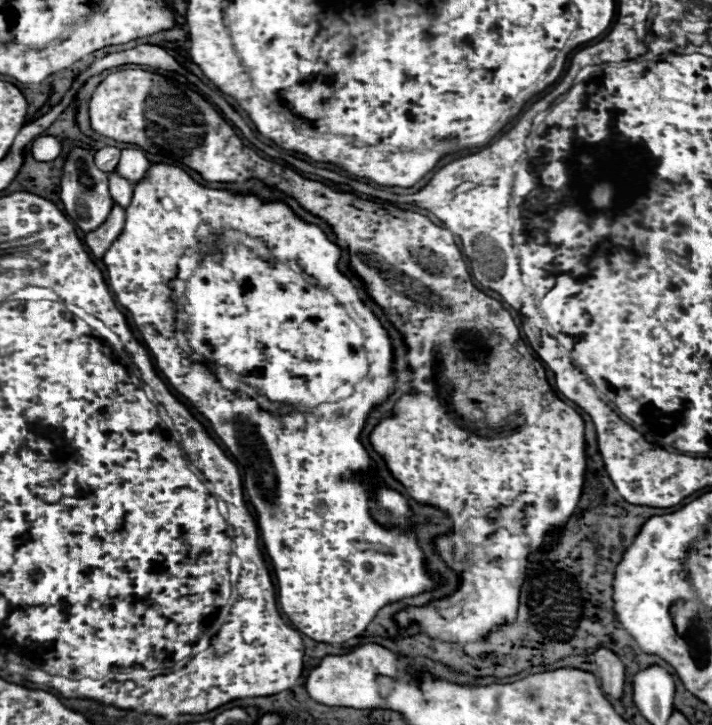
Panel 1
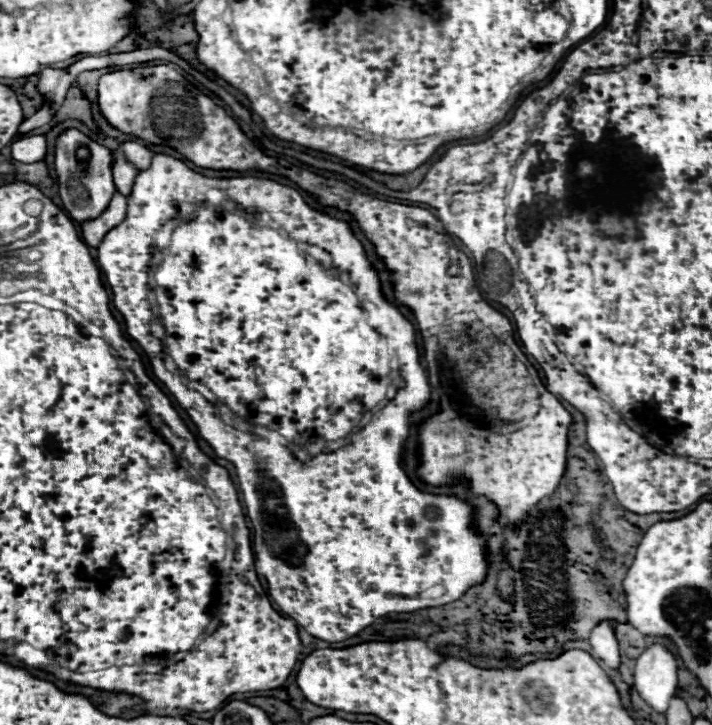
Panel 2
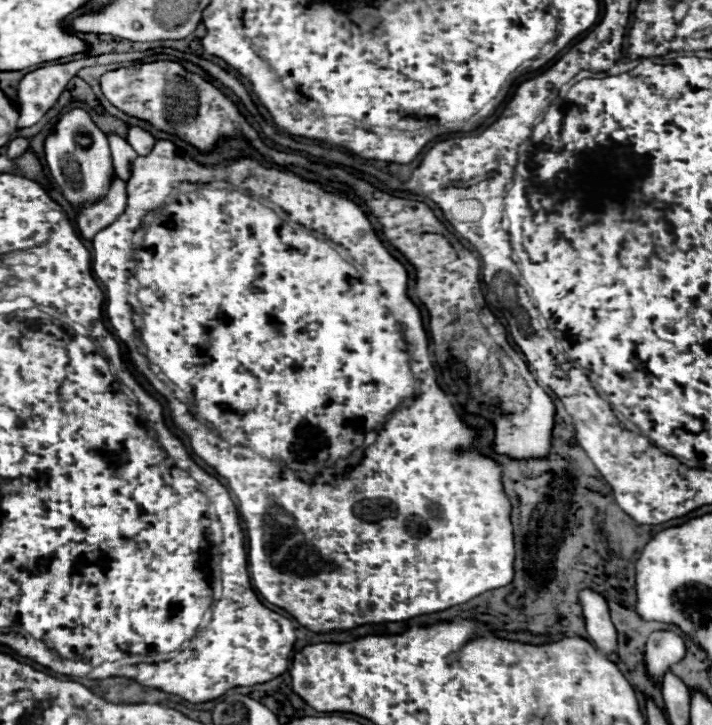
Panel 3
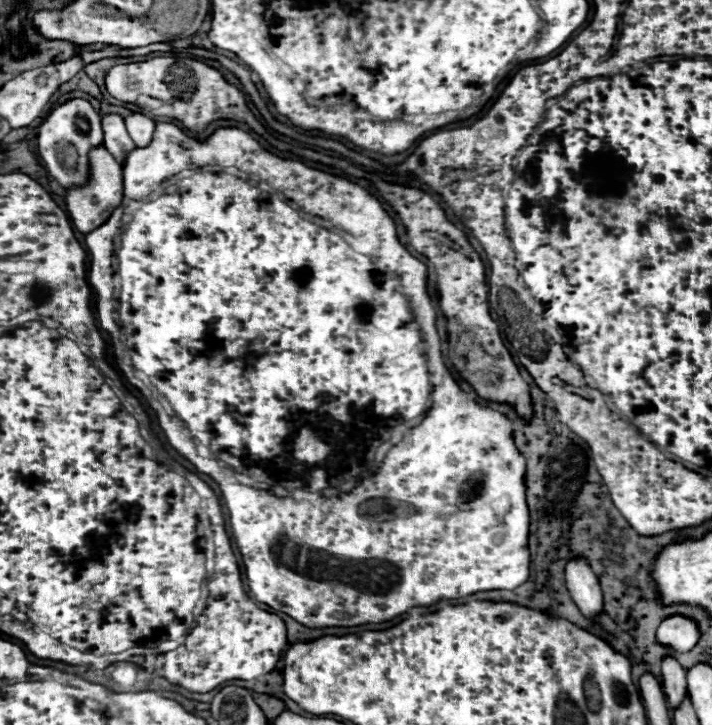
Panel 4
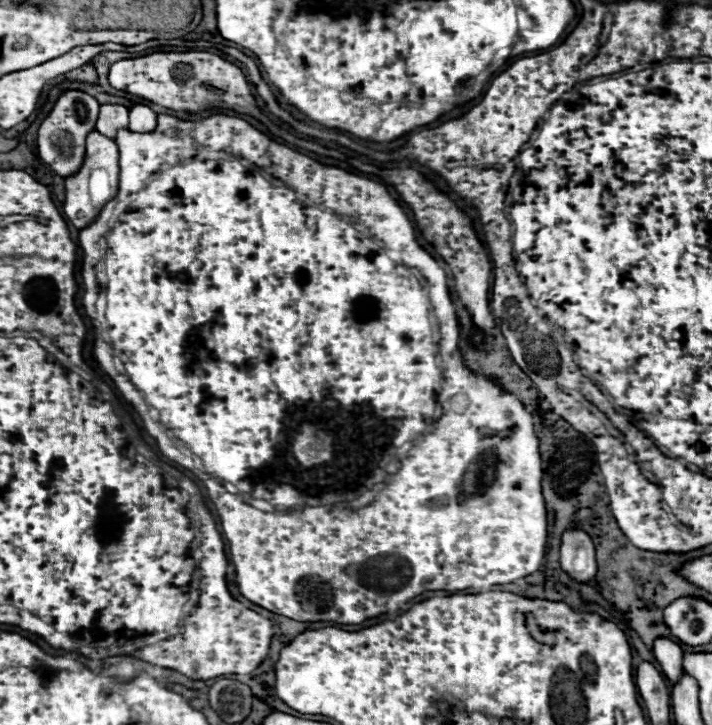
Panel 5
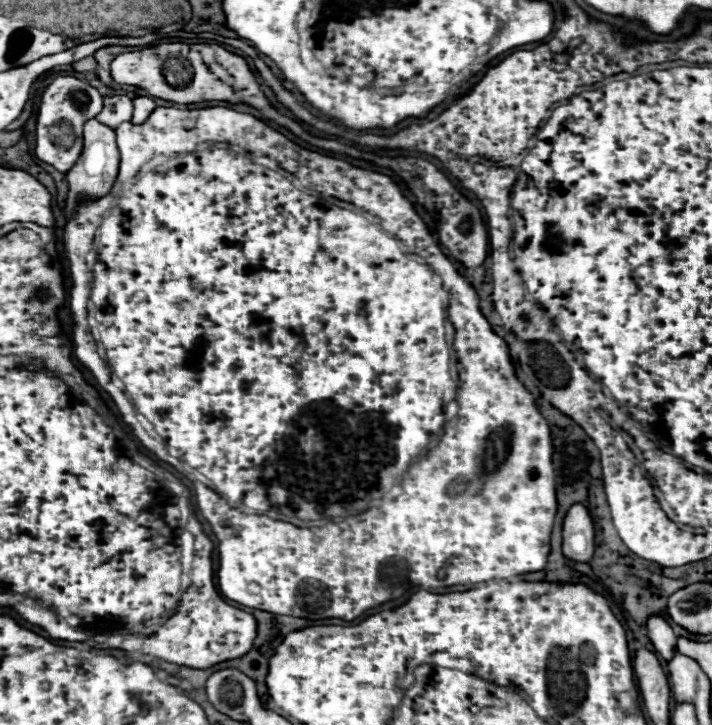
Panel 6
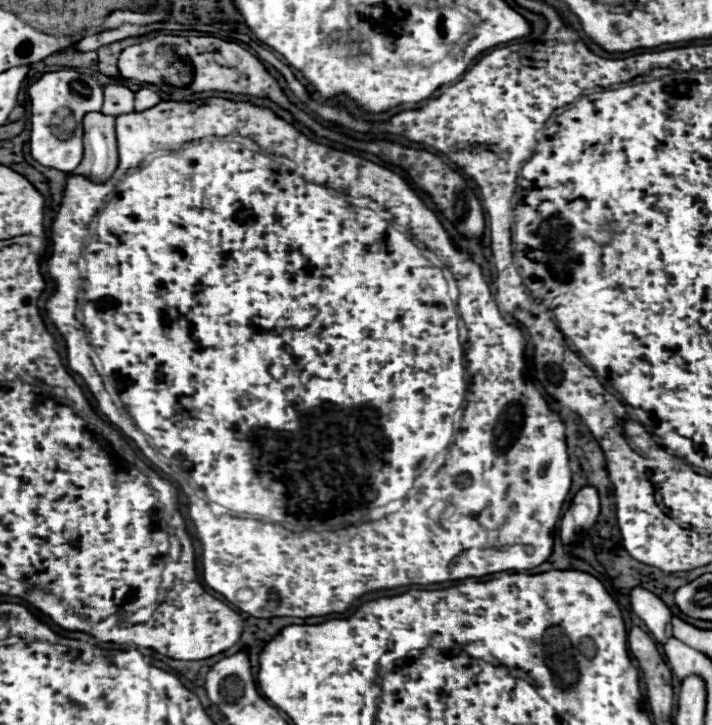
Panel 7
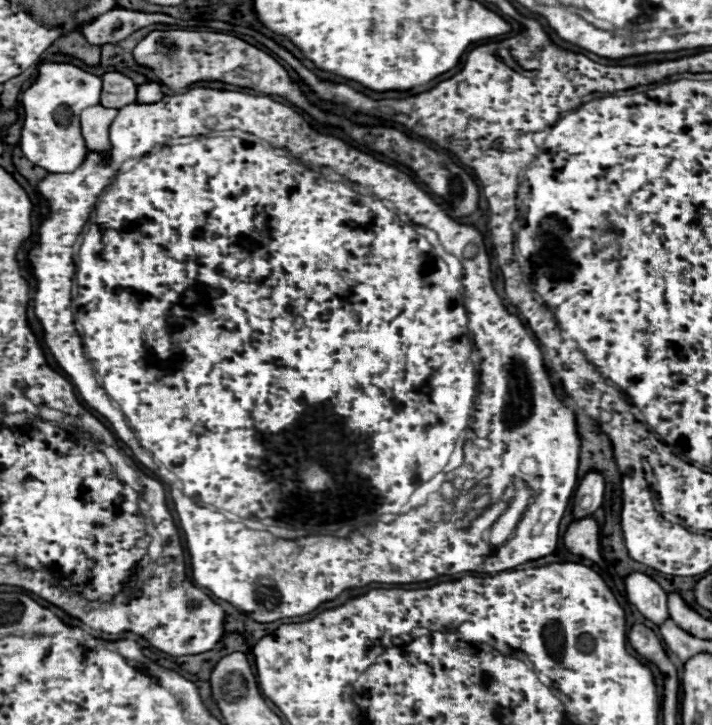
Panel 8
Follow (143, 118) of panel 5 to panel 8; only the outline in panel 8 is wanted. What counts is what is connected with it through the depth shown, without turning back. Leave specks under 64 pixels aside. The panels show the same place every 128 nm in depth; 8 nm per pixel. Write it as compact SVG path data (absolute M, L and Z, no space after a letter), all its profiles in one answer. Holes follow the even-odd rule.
M144 82L138 86L138 96L136 96L138 104L154 104L162 98L164 98L164 92L158 82Z

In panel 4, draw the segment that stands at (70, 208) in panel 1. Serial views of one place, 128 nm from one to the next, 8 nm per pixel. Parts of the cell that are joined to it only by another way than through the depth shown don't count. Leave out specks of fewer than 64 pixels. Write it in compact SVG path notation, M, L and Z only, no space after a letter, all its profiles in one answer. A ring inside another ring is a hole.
M72 98L58 108L54 108L48 118L38 128L38 154L60 186L68 188L70 184L84 184L88 178L88 150L90 146L102 144L102 124L100 114L84 98Z

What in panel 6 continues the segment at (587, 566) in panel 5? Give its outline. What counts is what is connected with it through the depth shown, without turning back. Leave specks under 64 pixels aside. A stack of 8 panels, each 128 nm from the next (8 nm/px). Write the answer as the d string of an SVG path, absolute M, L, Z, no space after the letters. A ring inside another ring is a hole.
M574 504L566 512L562 526L562 552L578 562L590 562L594 556L594 522L582 504Z

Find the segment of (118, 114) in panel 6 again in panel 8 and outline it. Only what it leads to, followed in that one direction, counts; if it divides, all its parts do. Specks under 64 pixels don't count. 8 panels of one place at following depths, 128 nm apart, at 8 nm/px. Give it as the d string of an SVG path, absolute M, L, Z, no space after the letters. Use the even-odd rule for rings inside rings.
M108 72L102 76L100 104L104 108L122 108L136 102L136 84L122 72Z

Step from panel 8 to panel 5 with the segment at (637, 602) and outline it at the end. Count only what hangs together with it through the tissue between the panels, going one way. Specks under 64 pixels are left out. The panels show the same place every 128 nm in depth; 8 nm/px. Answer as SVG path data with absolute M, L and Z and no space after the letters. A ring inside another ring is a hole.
M660 636L654 640L652 652L662 666L664 676L670 680L670 684L674 684L682 672L682 648L674 640Z

